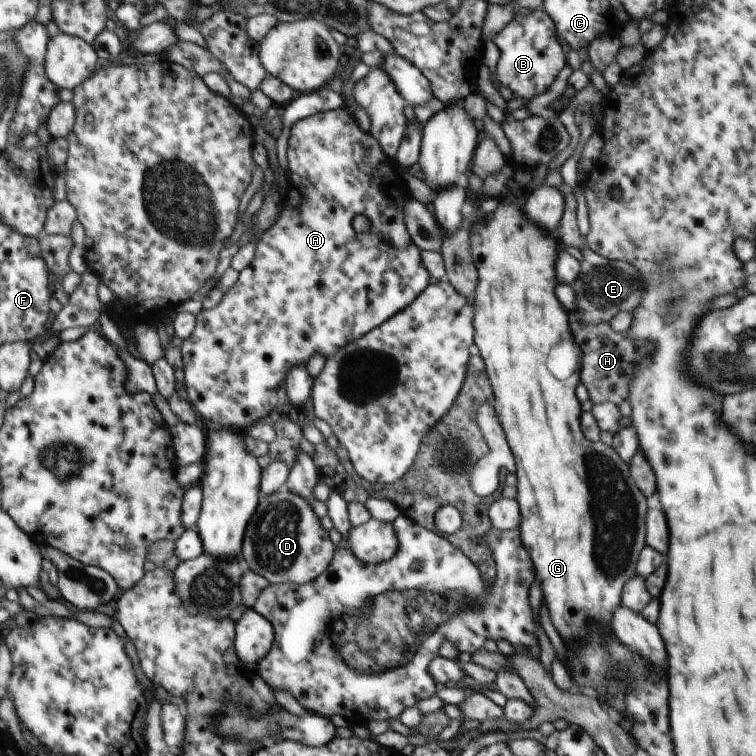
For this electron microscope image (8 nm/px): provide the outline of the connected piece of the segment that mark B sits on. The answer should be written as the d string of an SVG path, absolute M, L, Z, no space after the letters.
M541 7L530 14L516 15L496 36L494 44L498 47L500 58L496 66L496 80L516 98L530 100L546 92L567 65L564 48L558 42L557 30L548 13Z

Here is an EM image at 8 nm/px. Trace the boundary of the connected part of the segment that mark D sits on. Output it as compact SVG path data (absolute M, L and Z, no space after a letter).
M278 491L259 500L256 514L244 532L241 559L270 585L292 583L302 586L318 578L330 566L336 548L307 500L290 491Z

